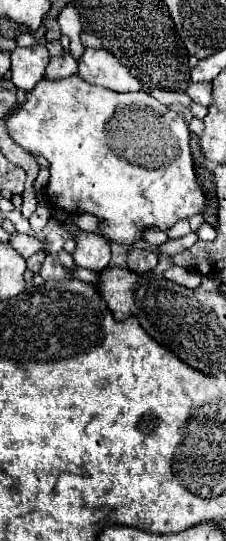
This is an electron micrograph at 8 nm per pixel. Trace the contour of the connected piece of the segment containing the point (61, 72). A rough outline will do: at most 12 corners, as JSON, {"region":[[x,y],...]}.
{"region":[[66,51],[50,59],[44,79],[56,81],[78,73],[78,63]]}

